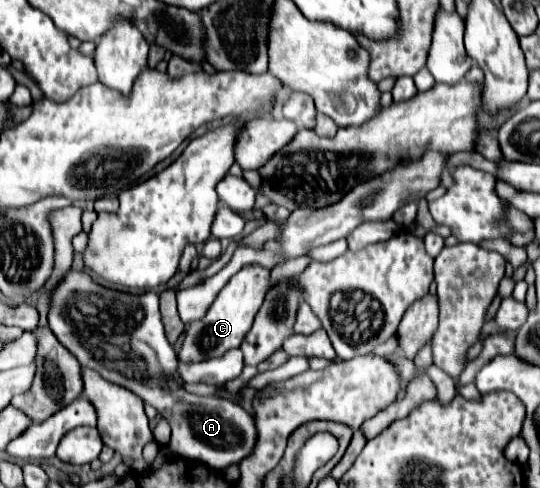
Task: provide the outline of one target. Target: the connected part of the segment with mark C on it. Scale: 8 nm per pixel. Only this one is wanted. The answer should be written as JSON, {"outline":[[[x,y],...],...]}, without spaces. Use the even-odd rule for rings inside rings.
{"outline":[[[246,265],[244,269],[240,269],[224,285],[224,289],[218,293],[218,297],[214,299],[214,303],[210,305],[206,315],[192,321],[192,323],[188,323],[184,343],[182,343],[180,351],[178,351],[180,363],[186,363],[186,365],[200,363],[204,359],[214,359],[218,355],[224,355],[228,349],[240,347],[246,333],[252,327],[254,315],[258,313],[268,287],[270,287],[270,271],[266,267]],[[204,349],[206,349],[206,355],[204,355]]]}

